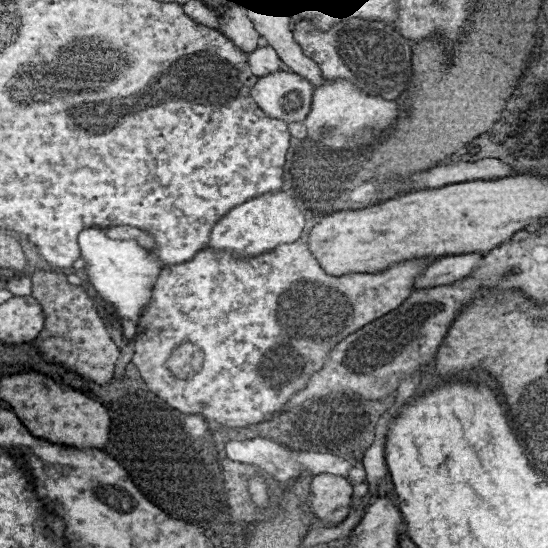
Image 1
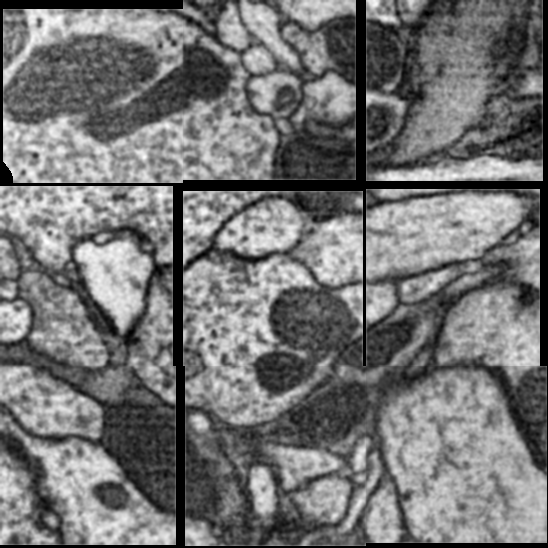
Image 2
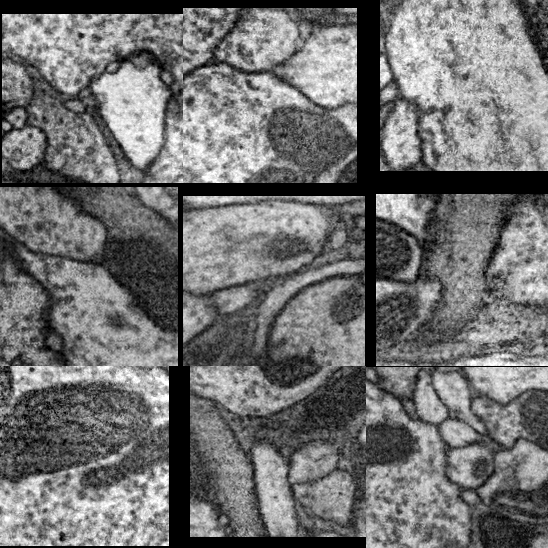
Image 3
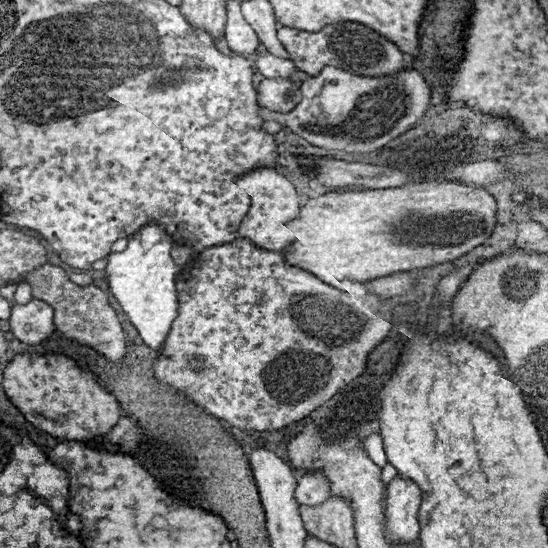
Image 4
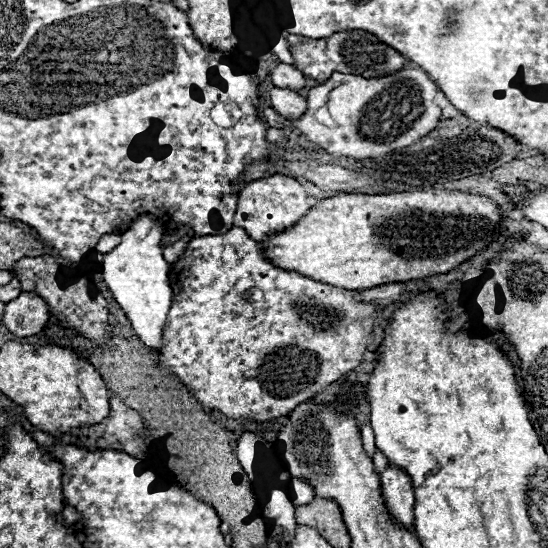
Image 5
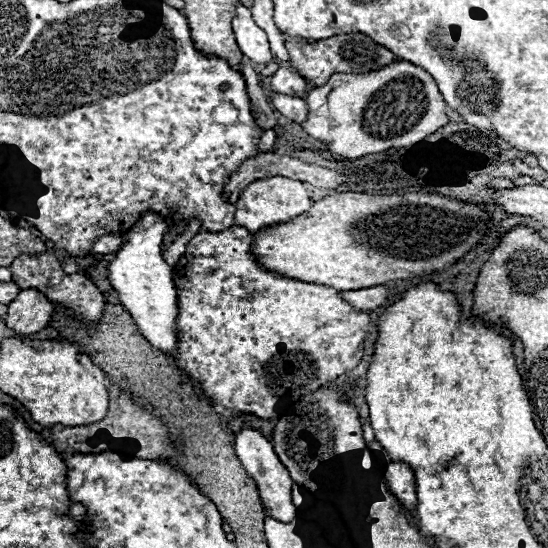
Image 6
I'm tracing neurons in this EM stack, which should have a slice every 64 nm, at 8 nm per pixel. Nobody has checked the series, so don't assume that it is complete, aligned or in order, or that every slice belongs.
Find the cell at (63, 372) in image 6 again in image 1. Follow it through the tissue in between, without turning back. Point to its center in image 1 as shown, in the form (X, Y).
(54, 412)

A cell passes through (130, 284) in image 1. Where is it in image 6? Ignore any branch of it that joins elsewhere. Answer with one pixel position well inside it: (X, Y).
(144, 282)

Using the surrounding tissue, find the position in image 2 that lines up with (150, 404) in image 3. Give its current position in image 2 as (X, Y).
(167, 50)

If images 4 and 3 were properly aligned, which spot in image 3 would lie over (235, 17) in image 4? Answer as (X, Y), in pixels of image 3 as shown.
(427, 390)

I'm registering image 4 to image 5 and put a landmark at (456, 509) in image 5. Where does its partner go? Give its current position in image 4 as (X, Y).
(465, 515)

